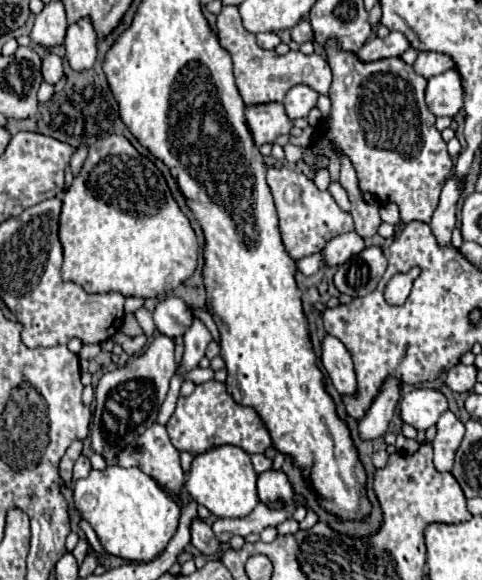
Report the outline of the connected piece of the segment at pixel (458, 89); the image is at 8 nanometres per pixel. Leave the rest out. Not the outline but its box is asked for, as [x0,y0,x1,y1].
[426,70,464,118]

